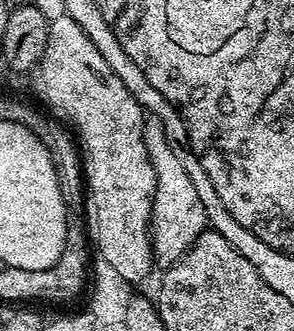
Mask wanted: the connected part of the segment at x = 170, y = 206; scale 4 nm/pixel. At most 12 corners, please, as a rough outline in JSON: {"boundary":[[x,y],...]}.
{"boundary":[[144,117],[155,173],[151,249],[172,266],[208,229],[165,124]]}

